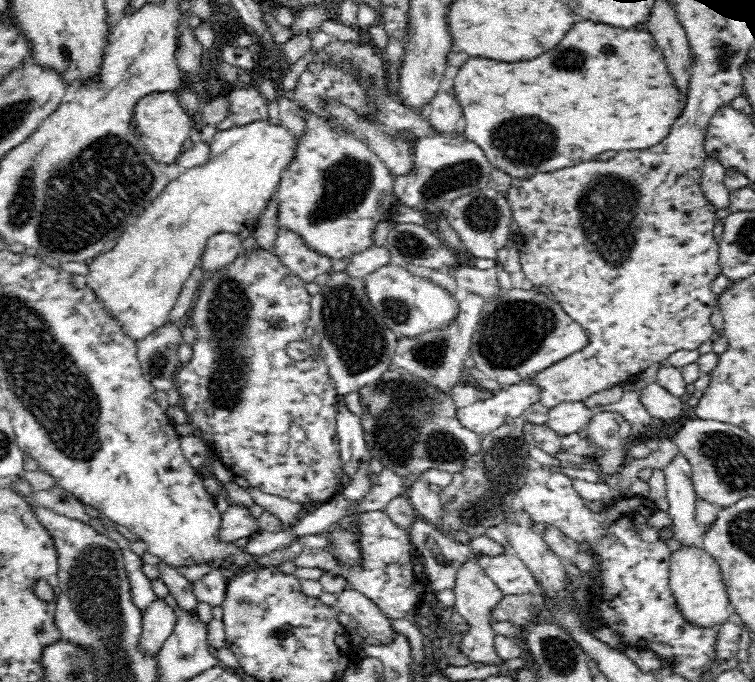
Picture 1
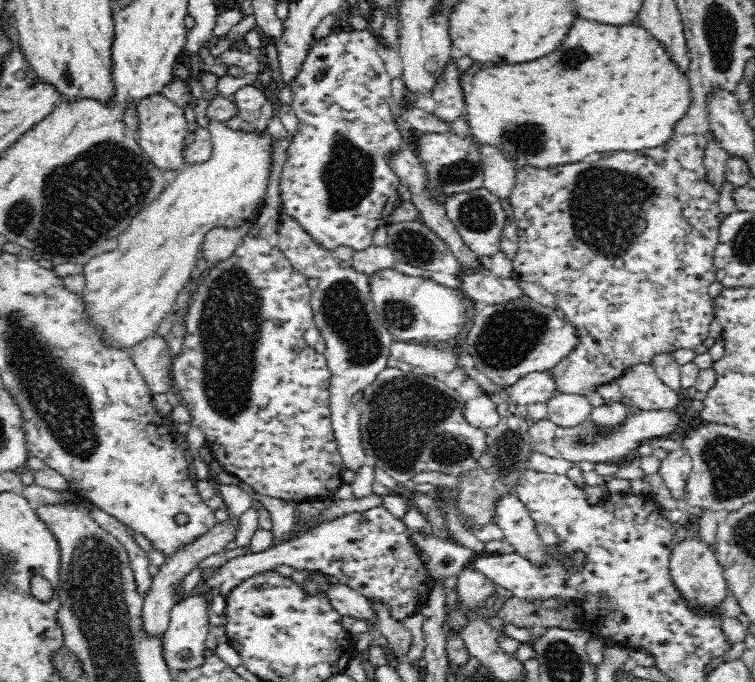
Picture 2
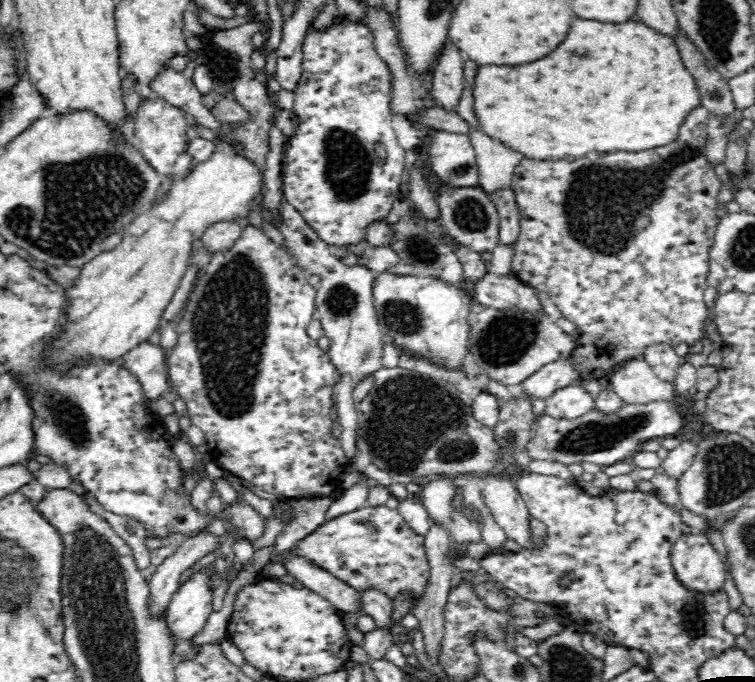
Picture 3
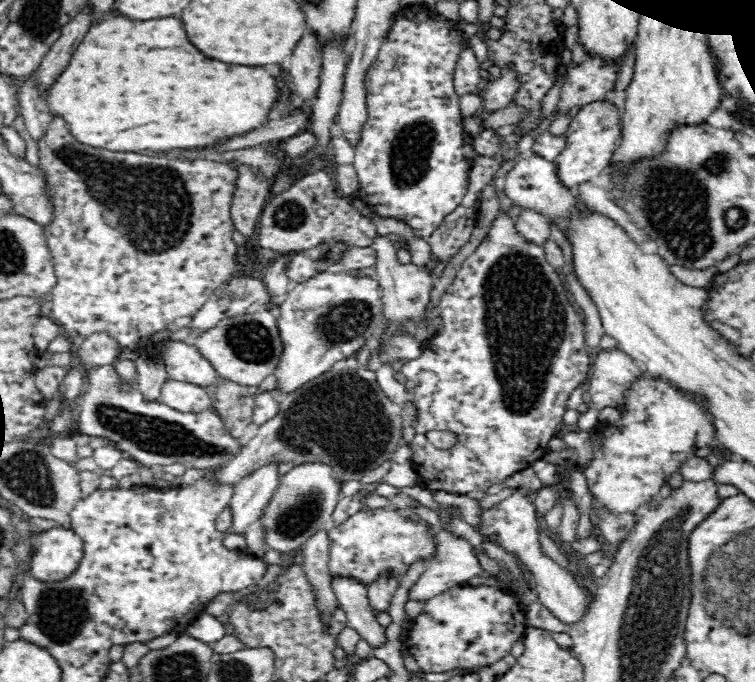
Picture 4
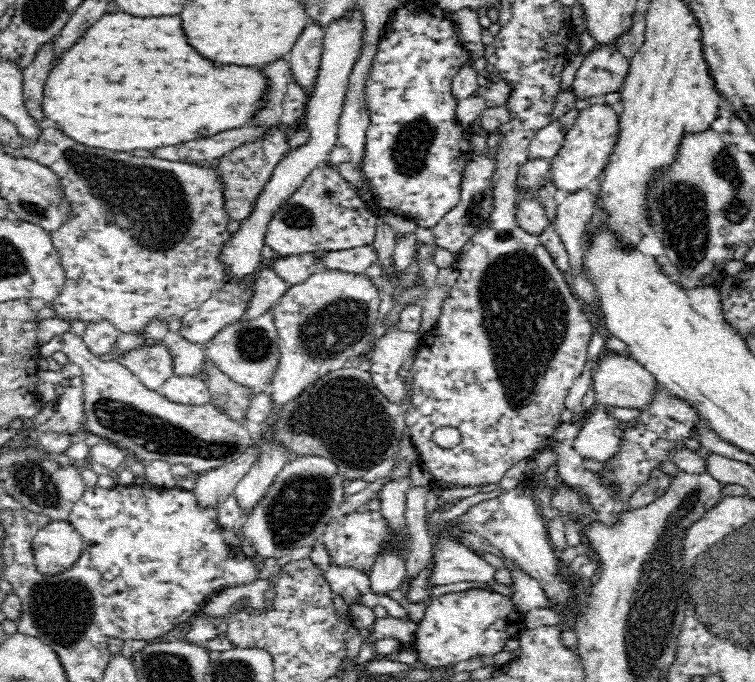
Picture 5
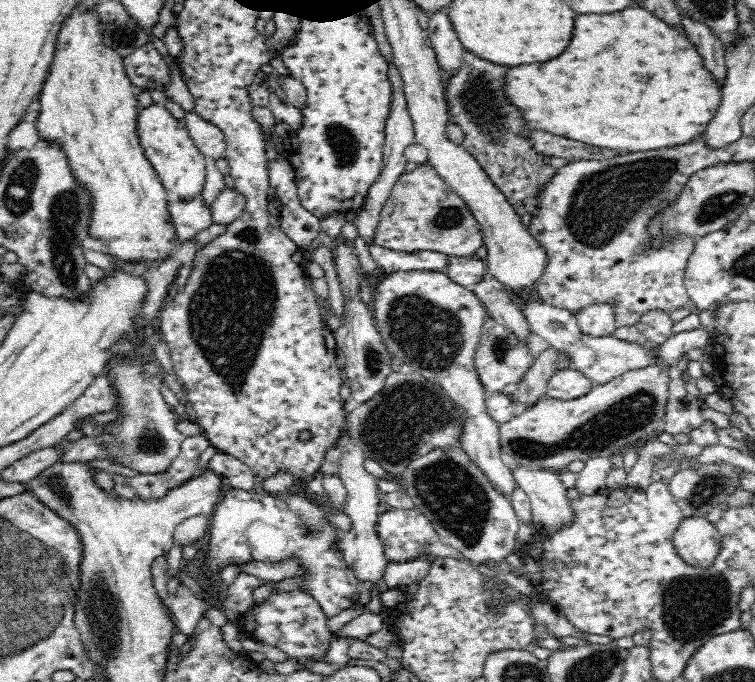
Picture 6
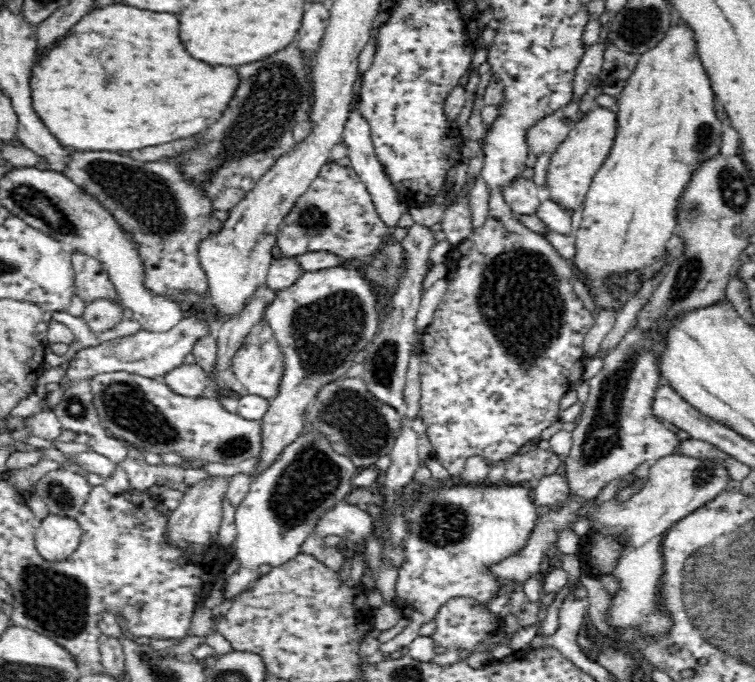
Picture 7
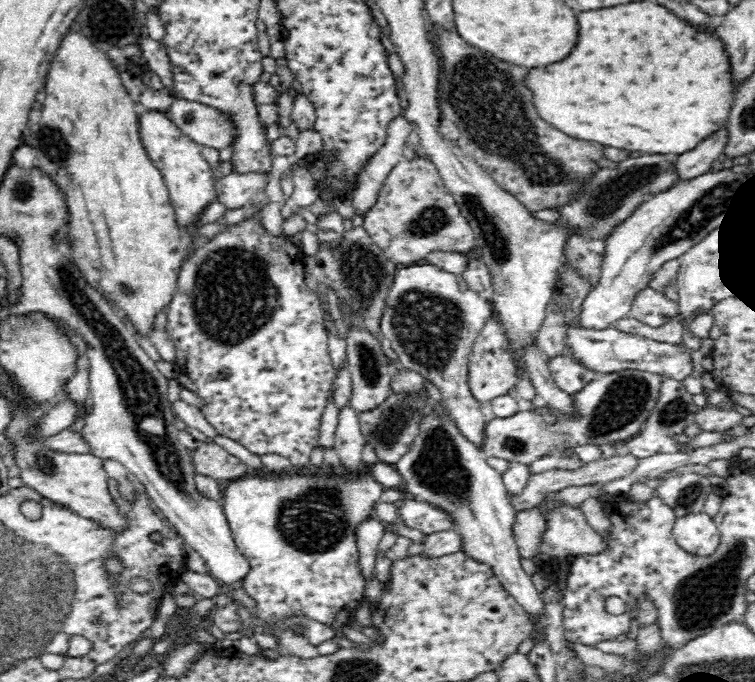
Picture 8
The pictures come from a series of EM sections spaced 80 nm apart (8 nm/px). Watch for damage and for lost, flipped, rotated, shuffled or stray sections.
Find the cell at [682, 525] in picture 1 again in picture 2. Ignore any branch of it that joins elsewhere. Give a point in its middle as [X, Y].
[677, 465]

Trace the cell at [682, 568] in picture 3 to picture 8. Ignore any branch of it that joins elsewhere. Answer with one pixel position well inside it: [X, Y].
[698, 533]

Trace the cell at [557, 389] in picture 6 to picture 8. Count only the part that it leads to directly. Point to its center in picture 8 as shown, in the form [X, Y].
[568, 373]

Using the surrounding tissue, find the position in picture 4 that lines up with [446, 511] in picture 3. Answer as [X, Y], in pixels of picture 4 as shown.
[308, 511]

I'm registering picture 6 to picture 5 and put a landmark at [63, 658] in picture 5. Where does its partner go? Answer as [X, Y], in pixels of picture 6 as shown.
[691, 658]

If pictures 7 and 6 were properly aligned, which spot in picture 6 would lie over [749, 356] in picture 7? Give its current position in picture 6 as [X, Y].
[5, 356]

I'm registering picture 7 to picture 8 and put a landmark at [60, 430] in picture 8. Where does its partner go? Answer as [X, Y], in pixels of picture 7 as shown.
[694, 430]

